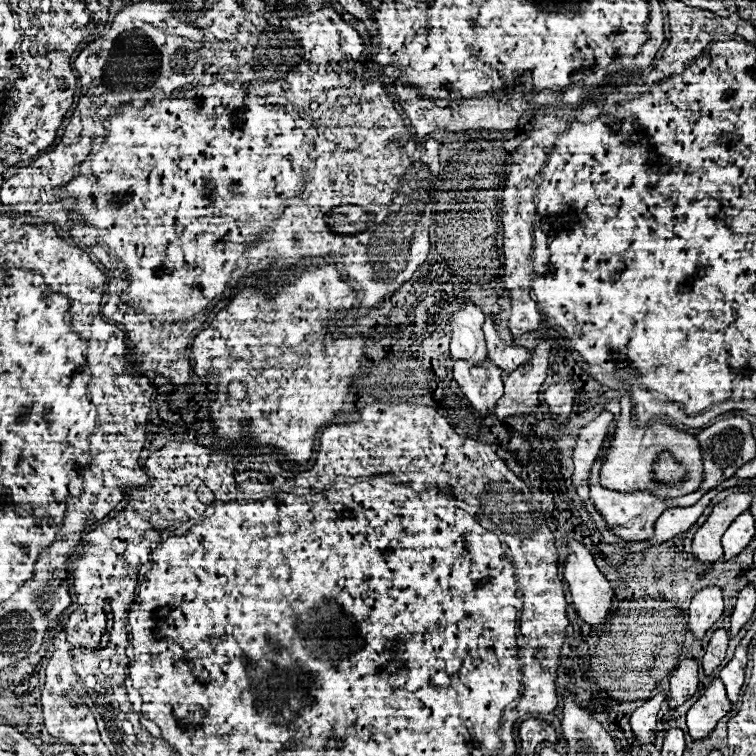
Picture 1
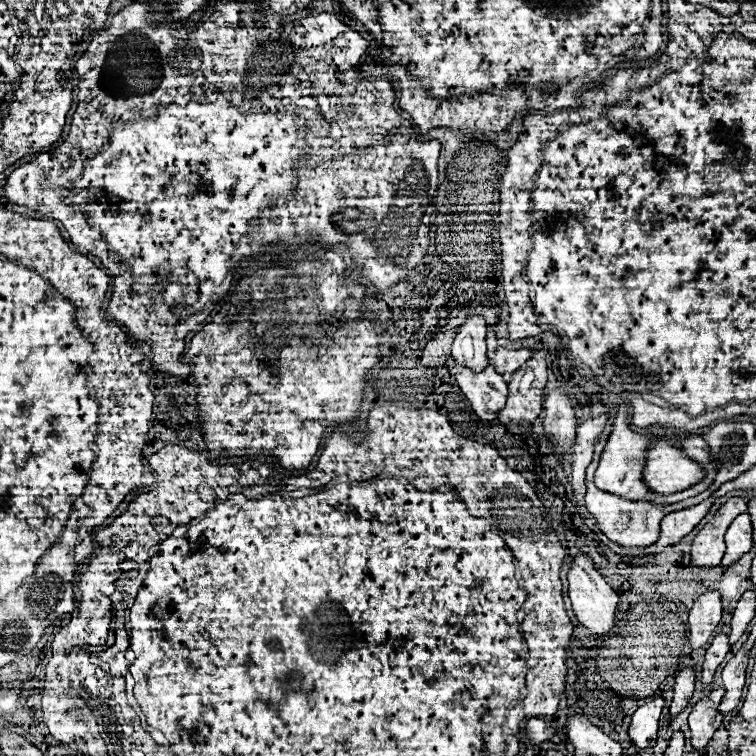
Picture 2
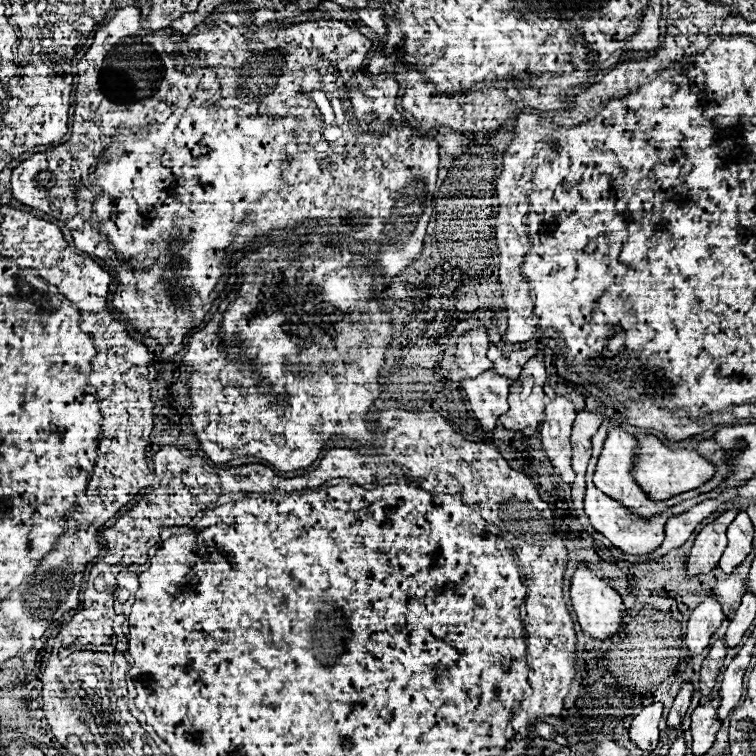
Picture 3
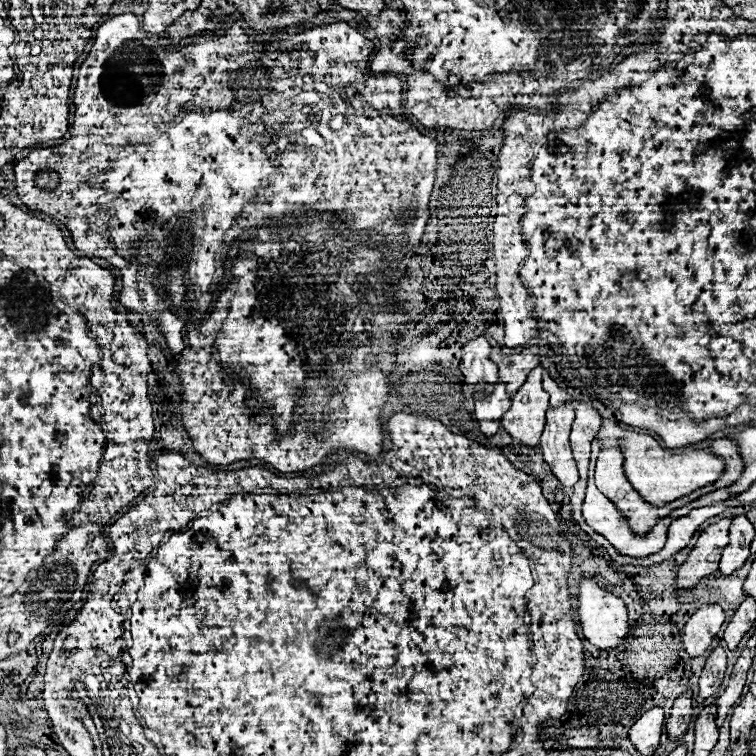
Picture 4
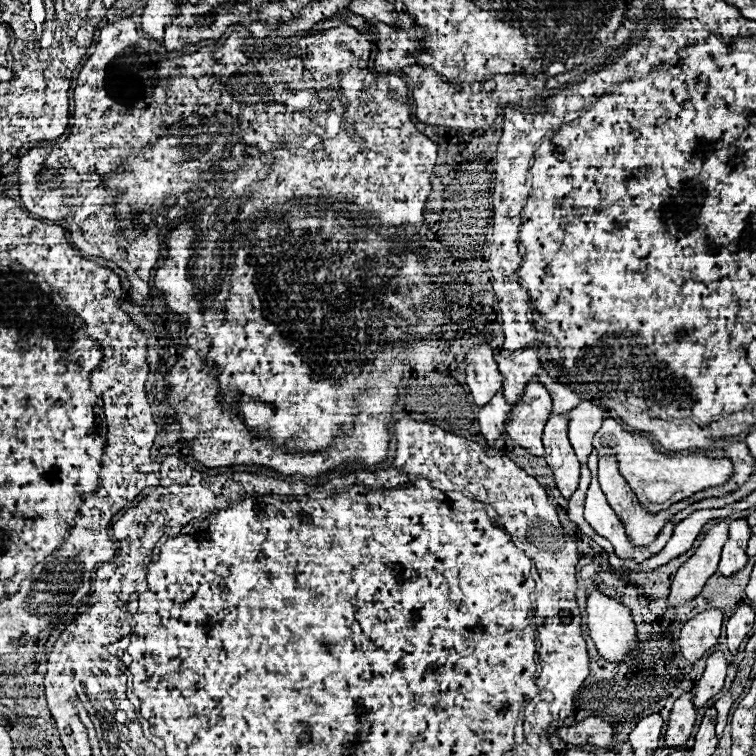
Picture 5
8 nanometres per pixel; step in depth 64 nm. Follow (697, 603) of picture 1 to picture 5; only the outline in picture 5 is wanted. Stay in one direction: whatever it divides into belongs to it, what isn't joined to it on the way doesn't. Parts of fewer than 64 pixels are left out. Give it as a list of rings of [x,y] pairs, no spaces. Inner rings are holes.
[[[712,608],[712,610],[700,612],[698,616],[694,616],[682,626],[678,644],[684,658],[690,664],[698,662],[704,656],[704,652],[710,650],[718,642],[722,620],[724,620],[722,612]]]

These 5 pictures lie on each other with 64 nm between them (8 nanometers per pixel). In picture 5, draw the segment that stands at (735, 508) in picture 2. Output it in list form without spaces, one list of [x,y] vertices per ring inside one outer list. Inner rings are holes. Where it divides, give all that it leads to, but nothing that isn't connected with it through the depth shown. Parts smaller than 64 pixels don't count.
[[[718,522],[704,534],[694,556],[688,558],[678,568],[672,580],[670,606],[680,606],[692,600],[702,590],[708,578],[718,570],[720,550],[726,540],[728,540],[728,522]]]

